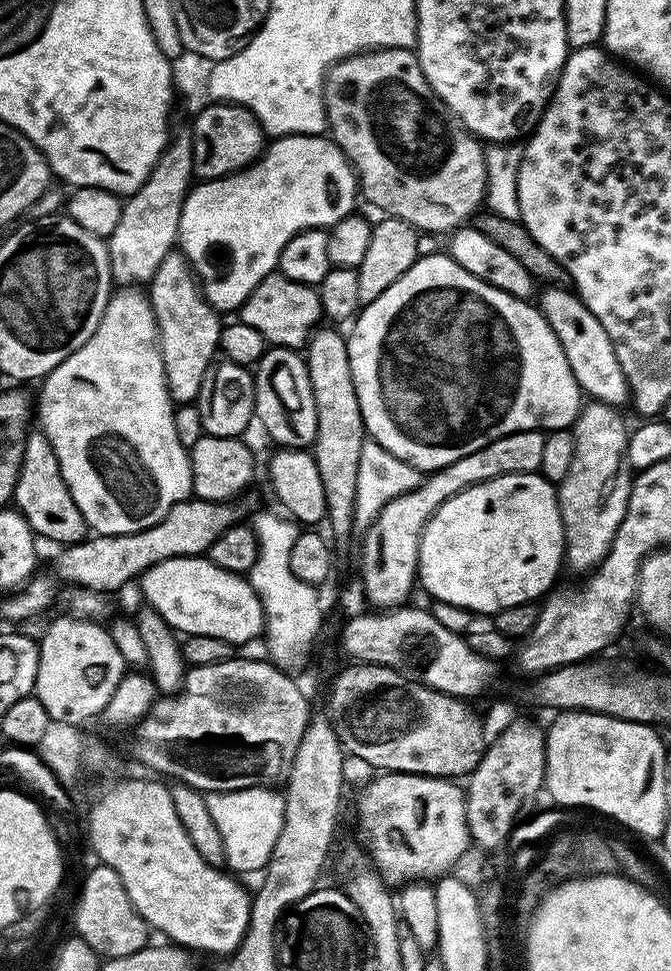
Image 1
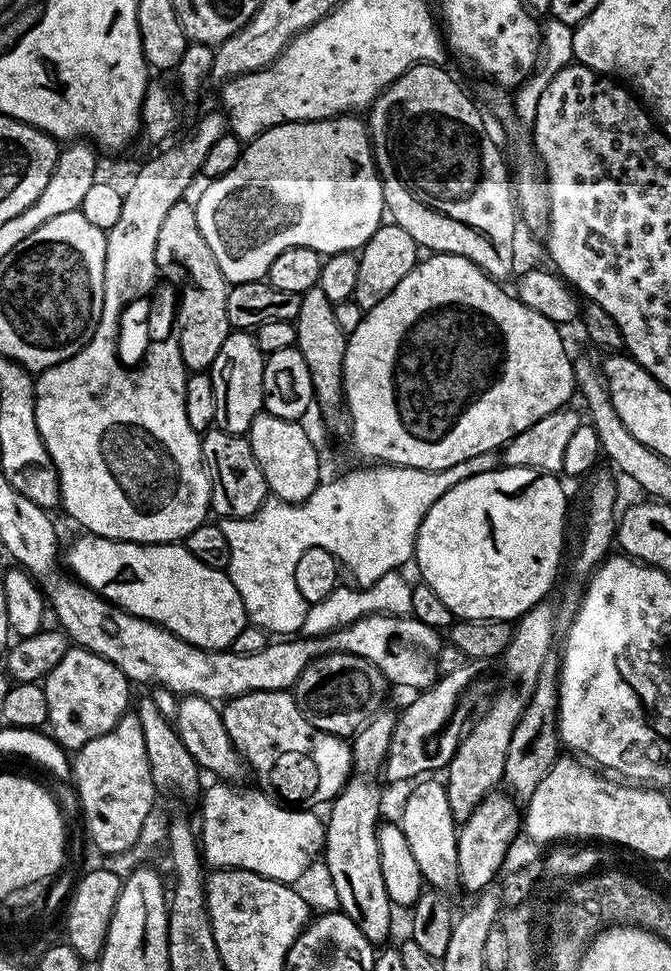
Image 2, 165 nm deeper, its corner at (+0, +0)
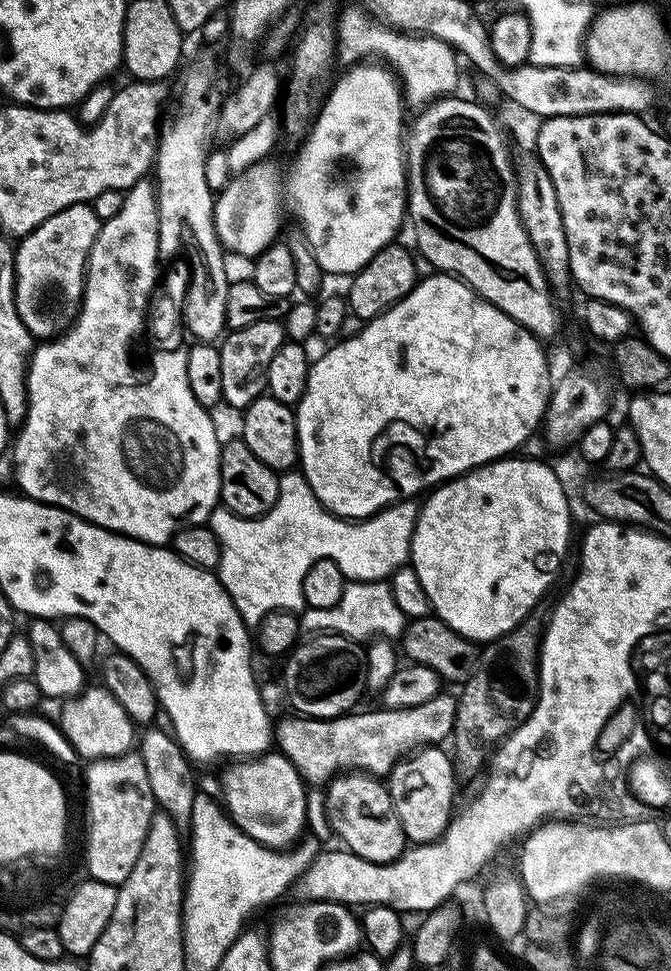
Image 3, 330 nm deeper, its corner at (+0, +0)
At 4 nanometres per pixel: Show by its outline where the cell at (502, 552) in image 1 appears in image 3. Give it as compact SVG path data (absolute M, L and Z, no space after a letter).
M516 459L494 460L491 464L472 469L467 475L458 476L455 480L439 485L427 497L429 500L419 505L420 516L416 520L412 535L410 565L417 572L418 582L421 583L422 590L428 598L429 607L451 629L475 644L485 644L504 636L533 613L531 610L537 604L538 599L555 582L556 575L559 574L560 567L564 564L564 555L568 552L568 539L572 536L572 512L568 509L568 496L564 493L564 484L556 477L555 470L540 460Z

